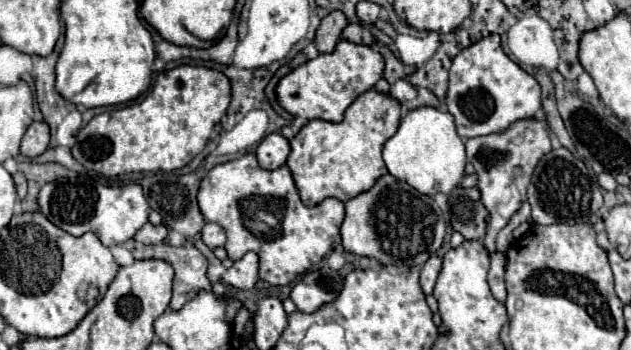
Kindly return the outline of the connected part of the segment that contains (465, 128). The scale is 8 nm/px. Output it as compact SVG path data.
M490 35L462 49L450 69L446 105L462 139L502 133L512 123L532 119L542 105L538 81L520 69L500 47L500 35Z

